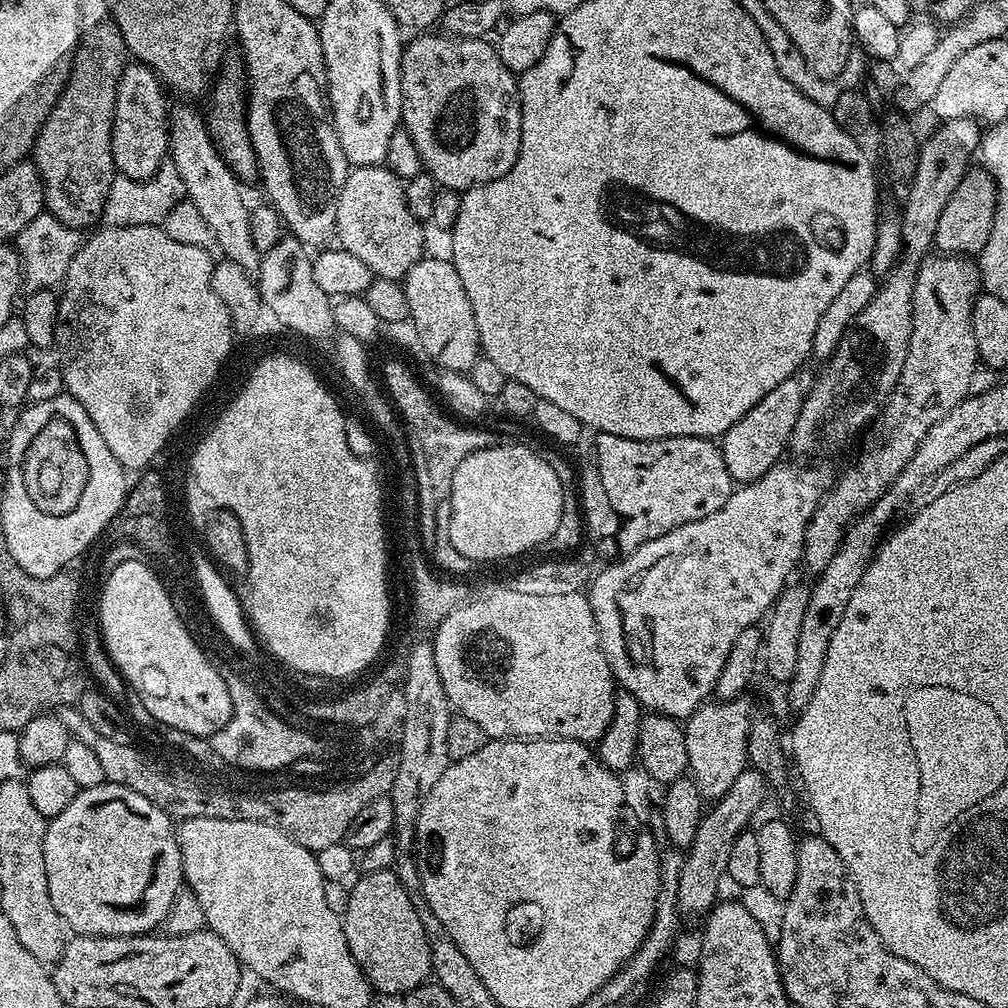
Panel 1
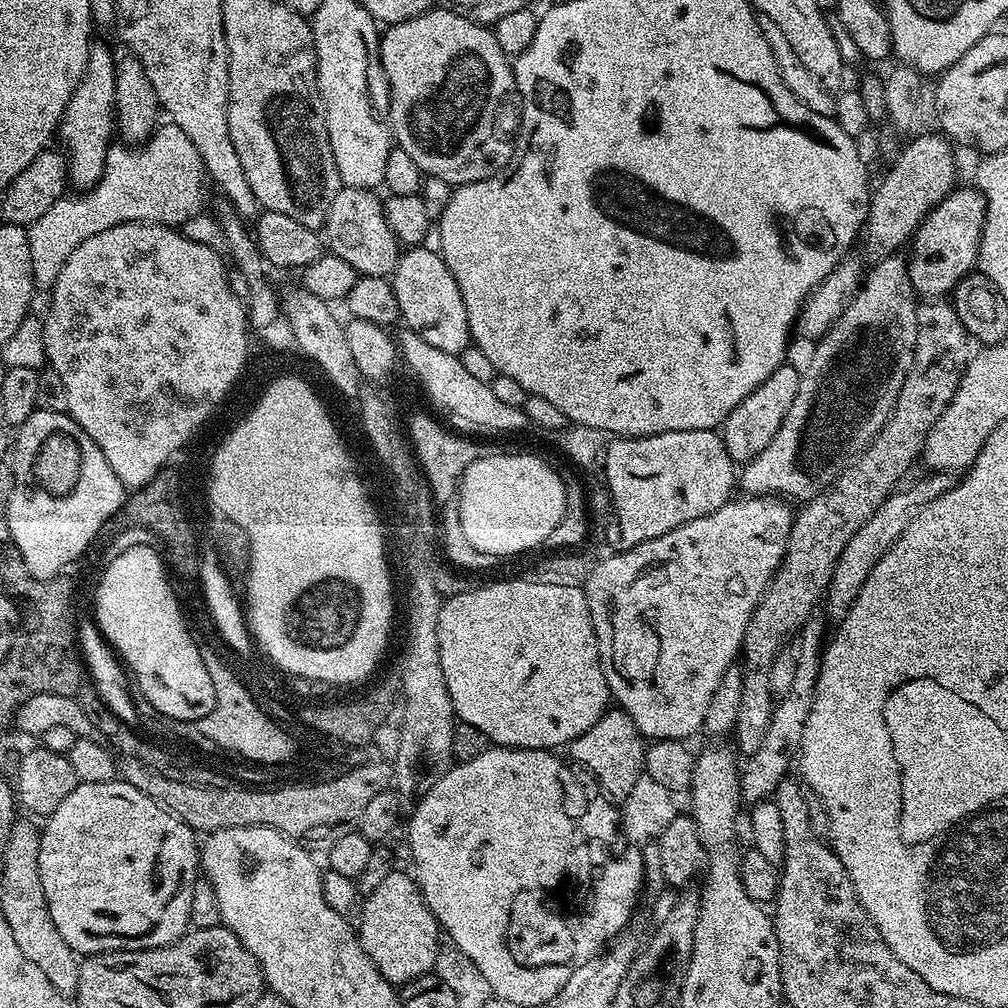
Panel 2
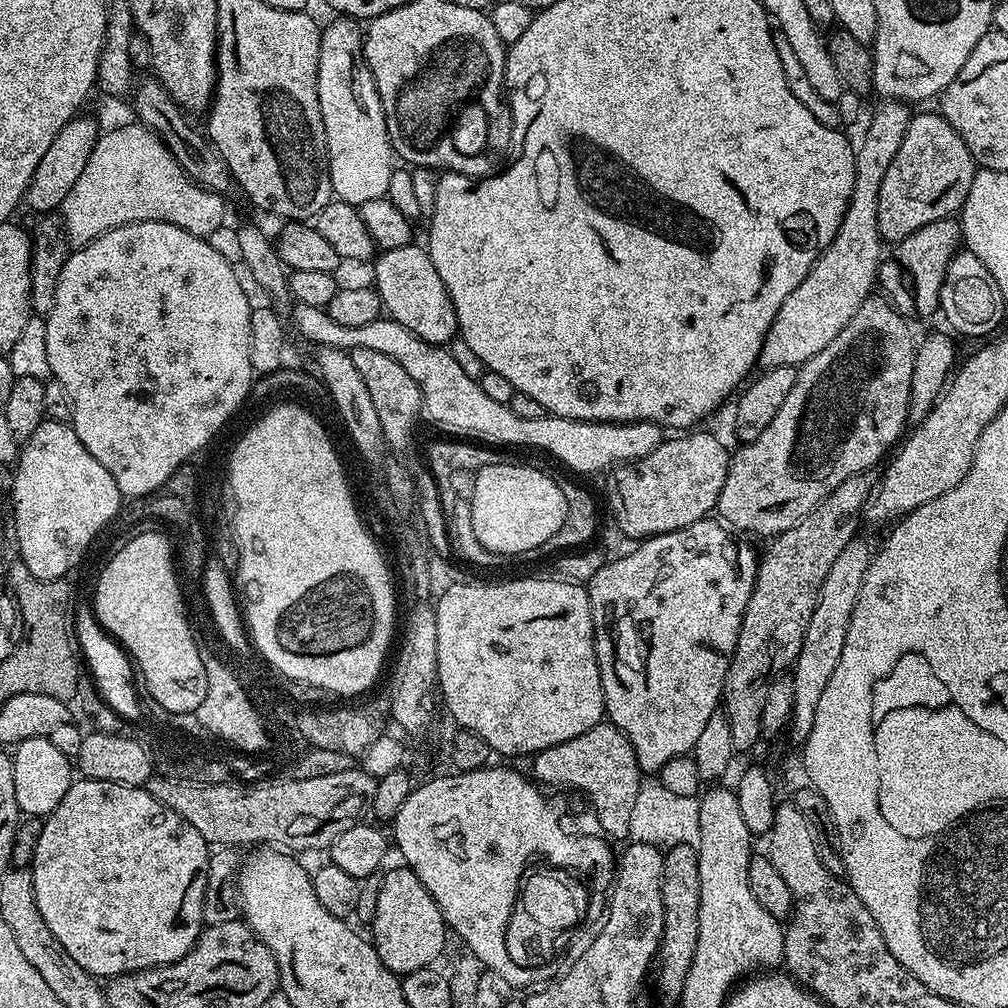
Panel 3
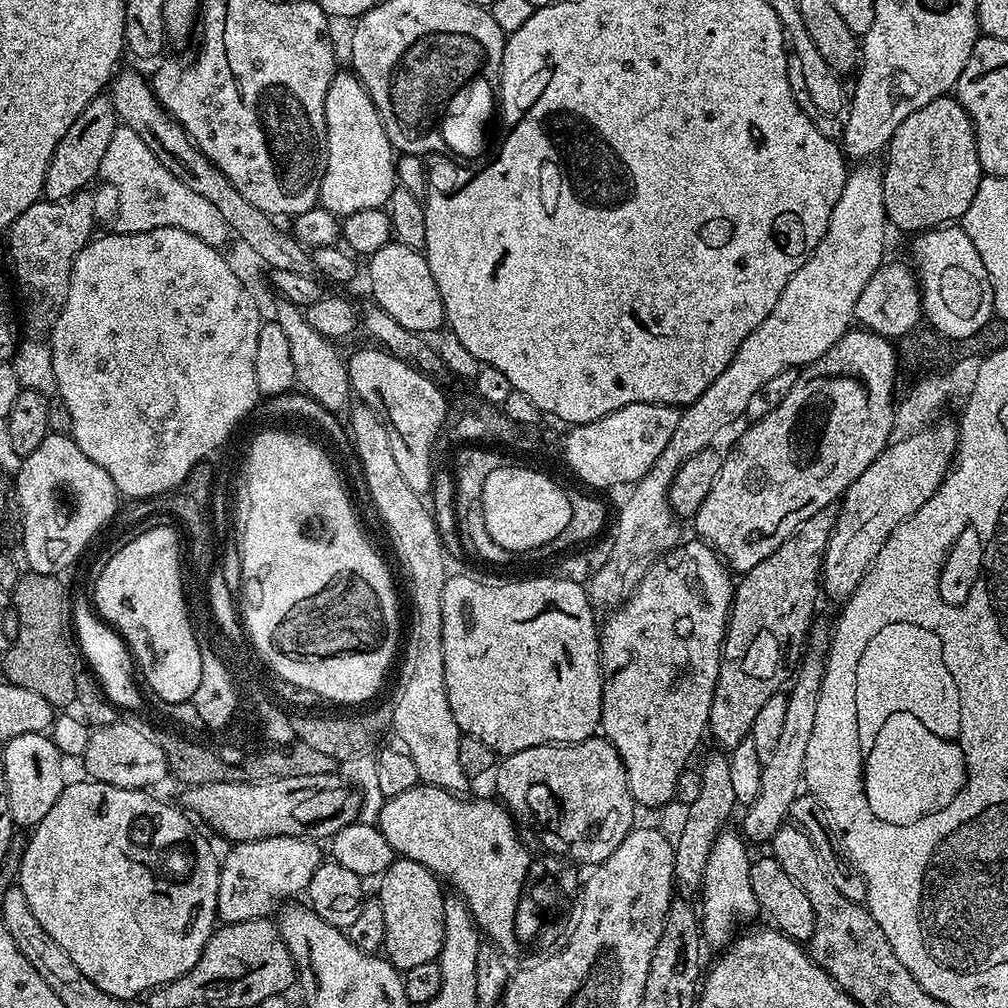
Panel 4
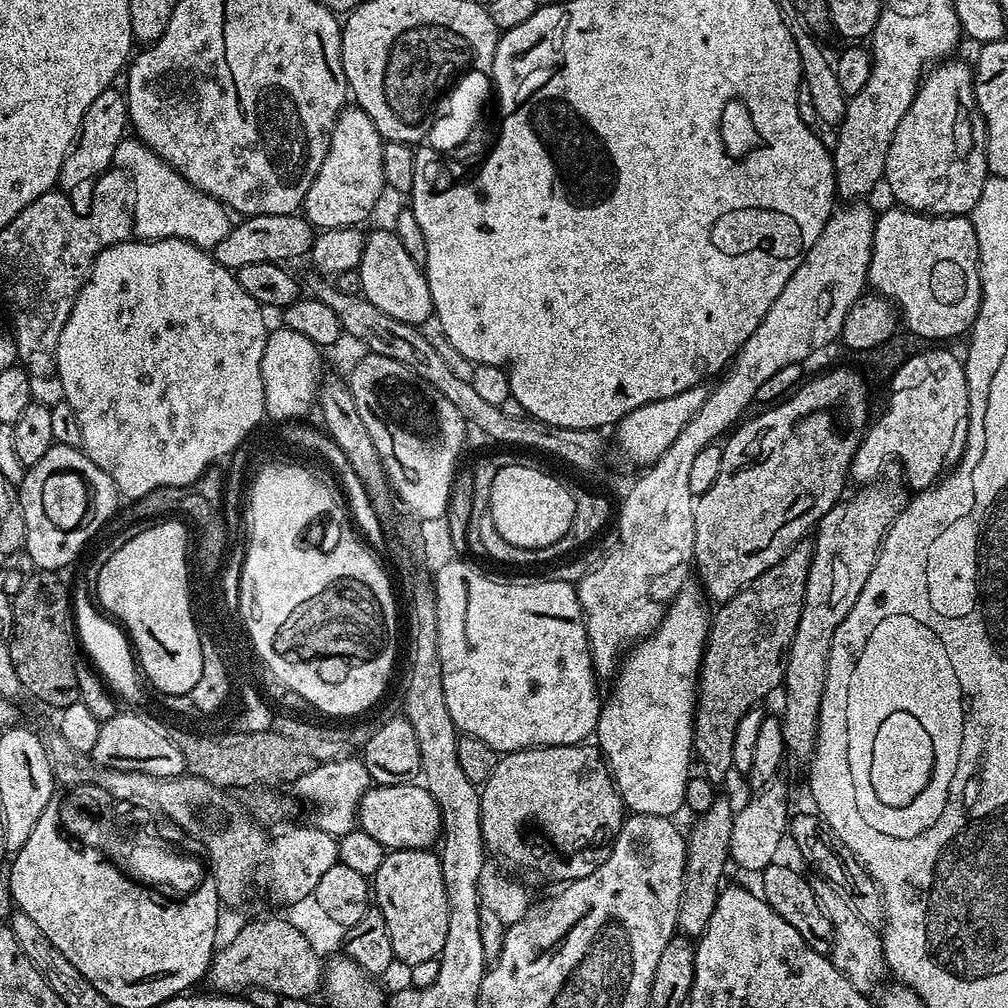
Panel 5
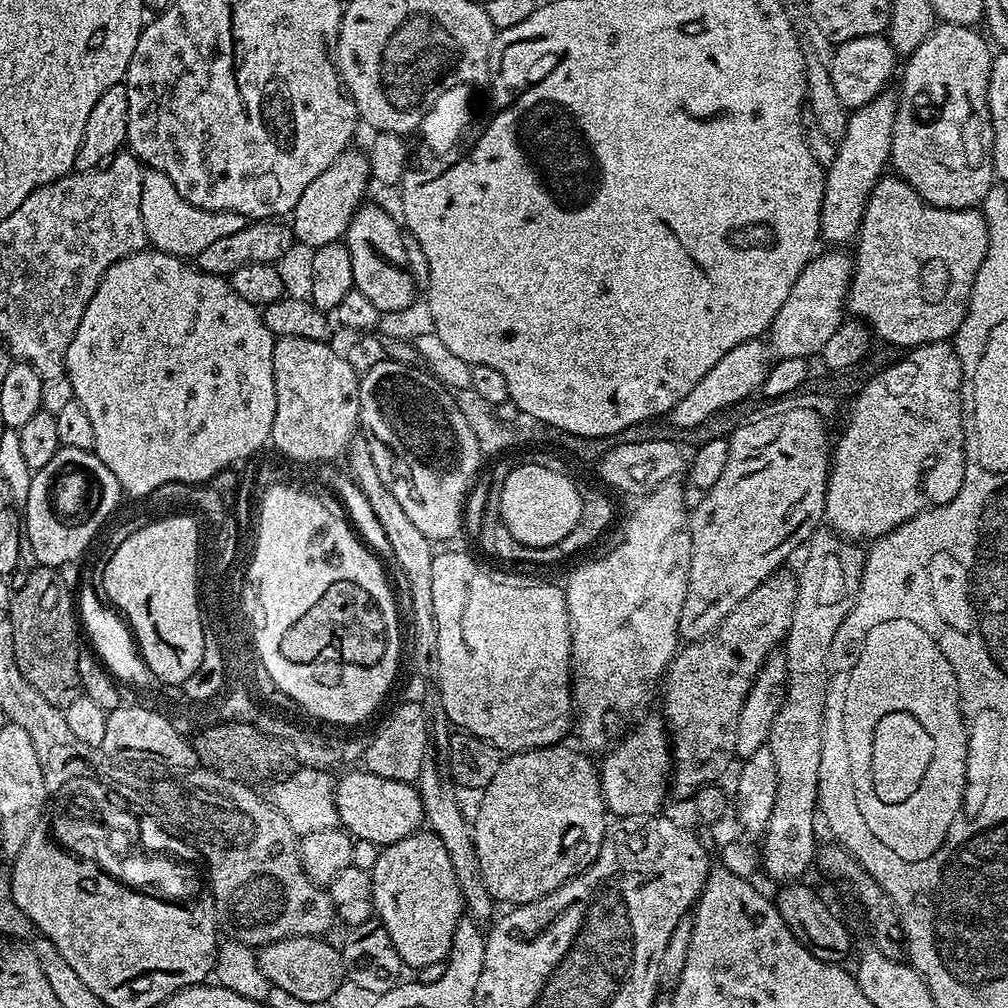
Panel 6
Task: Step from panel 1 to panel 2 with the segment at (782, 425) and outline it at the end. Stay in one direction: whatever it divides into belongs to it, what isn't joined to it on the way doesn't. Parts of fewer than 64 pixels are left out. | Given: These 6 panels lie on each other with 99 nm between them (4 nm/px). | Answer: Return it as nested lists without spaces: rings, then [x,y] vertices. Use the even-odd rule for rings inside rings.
[[[791,362],[782,363],[778,370],[774,370],[774,374],[770,374],[770,378],[766,378],[766,382],[762,382],[762,386],[758,386],[758,390],[754,390],[754,394],[746,394],[746,398],[742,398],[738,406],[734,406],[734,410],[722,425],[726,454],[730,454],[733,464],[743,466],[758,454],[762,454],[766,446],[770,446],[770,438],[778,434],[782,418],[786,418],[786,413],[798,394],[800,373],[801,369],[795,368]]]

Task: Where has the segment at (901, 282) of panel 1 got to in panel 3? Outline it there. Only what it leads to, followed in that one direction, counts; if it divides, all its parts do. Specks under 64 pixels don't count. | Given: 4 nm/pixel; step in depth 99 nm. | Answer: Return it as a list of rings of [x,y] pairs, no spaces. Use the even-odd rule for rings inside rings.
[[[873,294],[862,302],[862,306],[858,306],[854,318],[850,318],[850,322],[846,322],[846,326],[842,326],[838,338],[834,338],[834,342],[830,342],[830,346],[826,346],[826,350],[814,354],[814,358],[799,365],[794,390],[790,390],[790,394],[786,394],[786,402],[782,402],[782,406],[778,406],[778,414],[774,414],[774,422],[770,422],[770,426],[766,426],[766,430],[762,430],[762,434],[758,434],[758,438],[754,442],[737,447],[737,452],[731,453],[726,482],[722,482],[722,494],[718,494],[718,502],[715,507],[715,511],[720,512],[719,519],[729,529],[735,530],[737,533],[739,533],[738,531],[749,532],[752,536],[765,536],[765,538],[780,536],[786,530],[790,530],[790,526],[797,524],[806,514],[810,514],[810,510],[814,510],[814,506],[821,504],[837,486],[846,482],[846,478],[867,473],[869,471],[867,468],[874,467],[876,463],[879,465],[897,447],[898,441],[906,432],[904,423],[907,422],[908,416],[910,417],[912,375],[916,361],[916,348],[914,340],[912,344],[912,332],[908,329],[908,323],[909,321],[901,316],[887,299]]]

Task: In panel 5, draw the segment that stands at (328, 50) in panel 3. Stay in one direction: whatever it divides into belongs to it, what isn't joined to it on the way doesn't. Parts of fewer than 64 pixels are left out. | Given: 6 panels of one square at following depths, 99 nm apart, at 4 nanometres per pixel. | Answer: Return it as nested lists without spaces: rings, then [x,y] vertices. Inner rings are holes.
[[[345,106],[336,115],[336,125],[330,138],[330,146],[326,150],[326,158],[322,162],[322,170],[310,182],[310,190],[306,190],[306,198],[302,205],[302,215],[311,222],[313,229],[351,228],[363,225],[363,220],[376,208],[380,195],[386,192],[384,175],[382,174],[382,150],[385,141],[378,134],[374,122],[366,113],[355,106]]]

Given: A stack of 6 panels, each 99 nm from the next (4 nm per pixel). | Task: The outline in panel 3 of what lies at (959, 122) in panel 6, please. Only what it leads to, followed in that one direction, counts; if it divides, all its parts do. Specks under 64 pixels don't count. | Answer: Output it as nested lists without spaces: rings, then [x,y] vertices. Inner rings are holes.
[[[936,110],[917,111],[908,124],[898,154],[894,154],[886,178],[882,178],[882,190],[878,194],[881,241],[899,242],[914,234],[914,230],[930,226],[930,222],[955,217],[964,207],[970,182],[974,182],[977,171],[978,165],[966,142],[962,142],[958,130],[946,122],[944,115]]]

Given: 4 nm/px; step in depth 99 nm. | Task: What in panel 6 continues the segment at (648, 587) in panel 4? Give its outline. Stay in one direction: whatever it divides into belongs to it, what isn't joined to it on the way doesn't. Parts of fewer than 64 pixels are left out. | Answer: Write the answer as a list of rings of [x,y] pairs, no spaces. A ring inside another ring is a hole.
[[[645,715],[607,753],[609,756],[598,764],[604,800],[608,803],[609,813],[616,818],[643,818],[657,815],[663,809],[660,807],[664,804],[664,791],[667,793],[670,788],[672,763],[670,733],[665,721],[659,715],[647,716]]]

